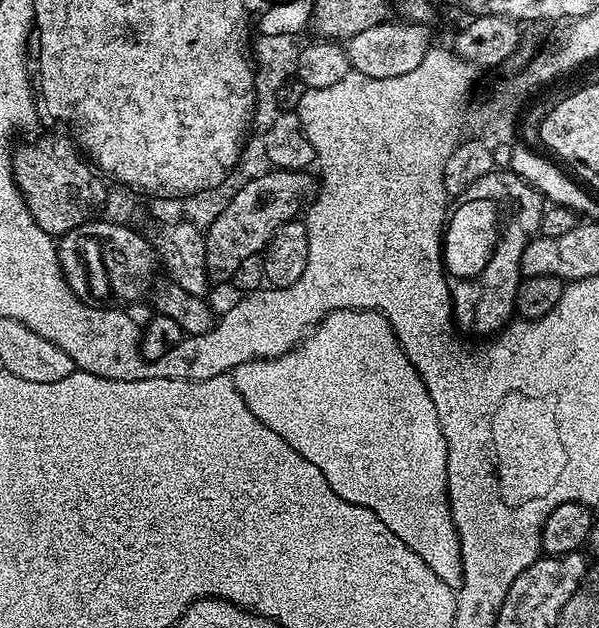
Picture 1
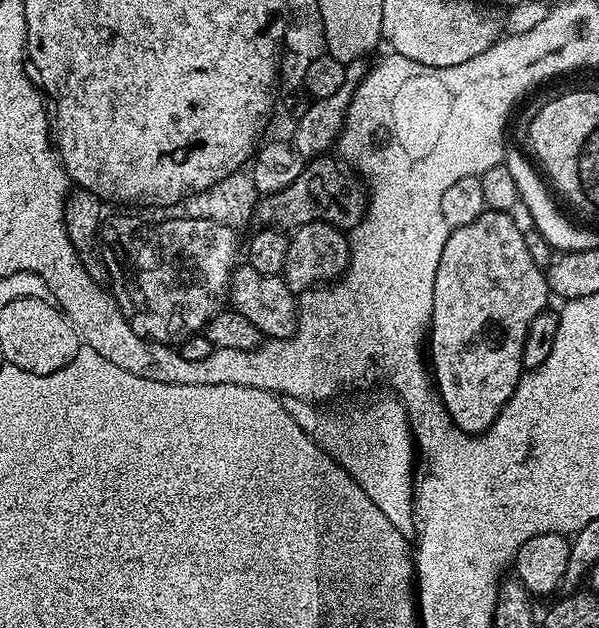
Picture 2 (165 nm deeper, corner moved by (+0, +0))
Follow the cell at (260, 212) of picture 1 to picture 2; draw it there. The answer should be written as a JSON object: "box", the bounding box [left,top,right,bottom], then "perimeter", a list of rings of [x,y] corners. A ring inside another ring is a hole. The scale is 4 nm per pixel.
{"box":[262,154,366,230],"perimeter":[[[325,154],[319,158],[312,158],[307,161],[304,165],[304,169],[302,170],[302,174],[298,174],[298,178],[294,178],[294,182],[290,182],[290,186],[286,186],[286,190],[278,190],[274,194],[270,194],[269,196],[264,196],[262,200],[262,210],[264,206],[264,220],[265,225],[275,226],[280,230],[295,230],[303,226],[303,224],[309,224],[310,222],[326,222],[330,226],[334,226],[335,228],[339,228],[341,230],[351,230],[354,226],[358,226],[358,222],[364,217],[364,210],[366,207],[366,189],[360,179],[359,176],[356,175],[355,172],[352,171],[351,168],[348,167],[347,164],[344,163],[343,160],[339,158],[333,158],[331,160],[331,155]]]}

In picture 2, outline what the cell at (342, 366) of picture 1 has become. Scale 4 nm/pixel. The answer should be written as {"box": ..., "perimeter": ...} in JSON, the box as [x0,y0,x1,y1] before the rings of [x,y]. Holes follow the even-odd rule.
{"box":[284,395,418,537],"perimeter":[[[391,395],[384,396],[381,400],[376,400],[373,404],[368,404],[365,408],[328,408],[332,406],[317,406],[315,403],[307,400],[293,400],[291,398],[284,400],[284,408],[306,430],[306,434],[312,437],[313,442],[326,450],[362,490],[390,518],[390,522],[403,536],[411,537],[416,530],[416,515],[412,512],[412,485],[414,483],[414,465],[418,459],[418,449],[414,443],[412,434],[412,424],[408,420],[408,412],[404,405]]]}

